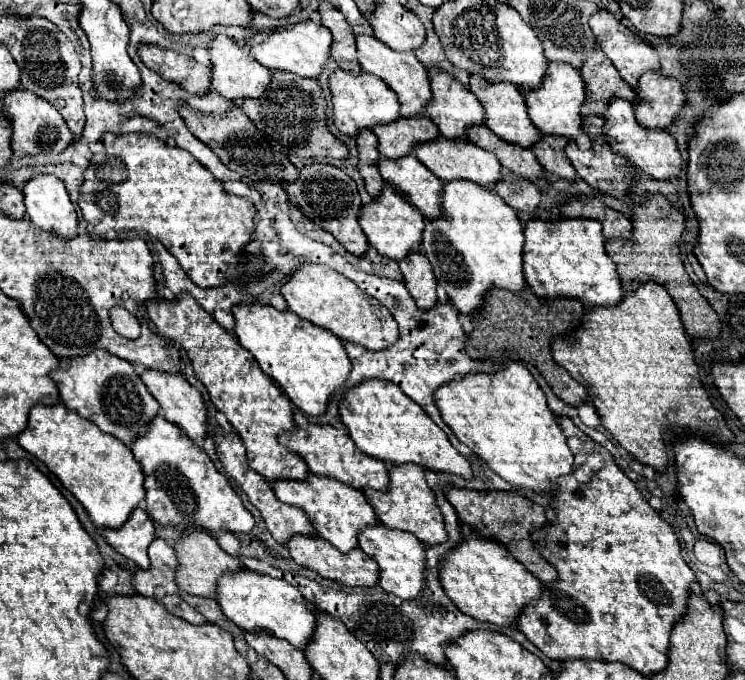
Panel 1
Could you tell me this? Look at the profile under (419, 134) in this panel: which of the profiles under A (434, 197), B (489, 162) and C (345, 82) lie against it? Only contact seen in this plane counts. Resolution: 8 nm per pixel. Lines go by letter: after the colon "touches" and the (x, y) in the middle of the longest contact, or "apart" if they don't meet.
A: touches (396, 158)
B: touches (425, 142)
C: touches (386, 123)

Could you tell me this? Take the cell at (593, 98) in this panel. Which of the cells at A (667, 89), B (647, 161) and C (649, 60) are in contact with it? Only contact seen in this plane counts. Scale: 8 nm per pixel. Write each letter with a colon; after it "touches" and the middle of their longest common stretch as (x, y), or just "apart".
A: touches (639, 97)
B: touches (620, 98)
C: touches (616, 69)

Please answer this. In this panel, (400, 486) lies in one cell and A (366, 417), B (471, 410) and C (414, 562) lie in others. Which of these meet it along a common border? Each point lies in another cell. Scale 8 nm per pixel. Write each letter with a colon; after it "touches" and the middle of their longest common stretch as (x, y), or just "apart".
A: touches (407, 464)
B: apart
C: touches (403, 530)

